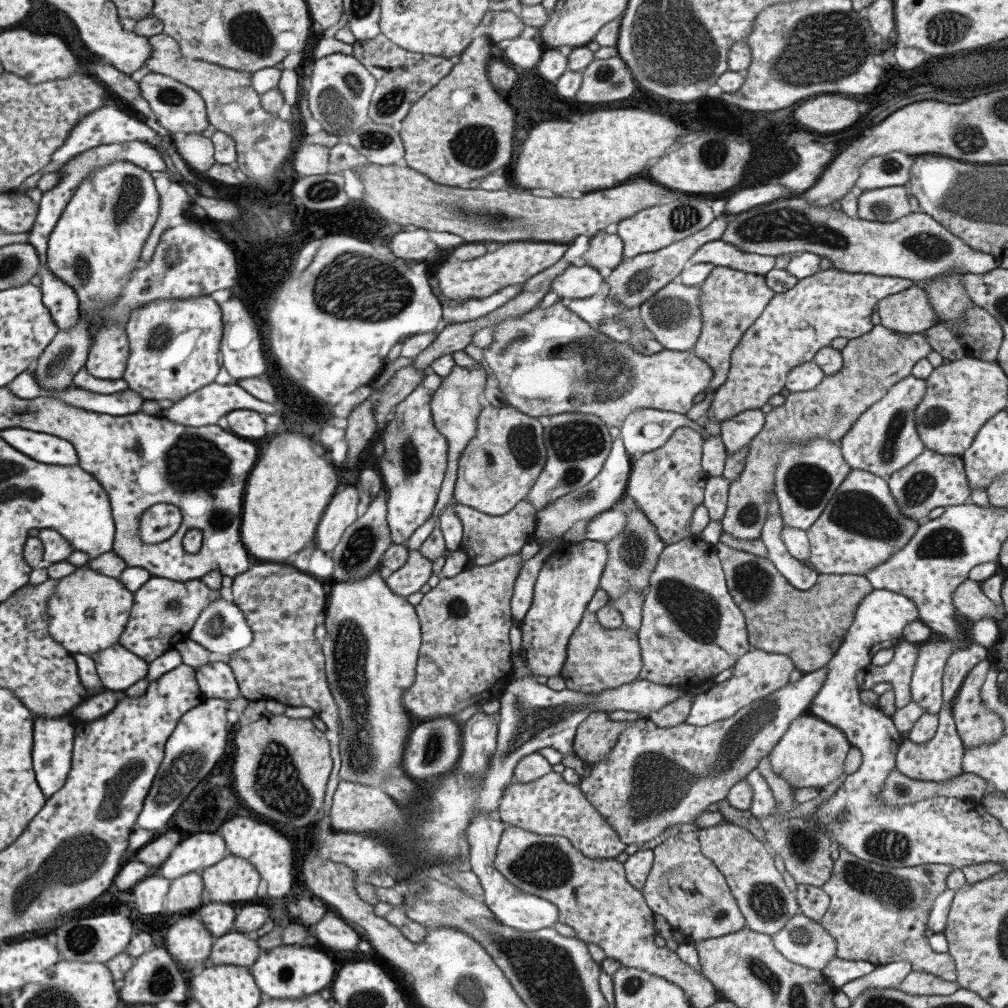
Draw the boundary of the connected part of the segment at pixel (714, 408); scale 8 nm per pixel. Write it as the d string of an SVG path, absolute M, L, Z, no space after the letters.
M836 269L817 271L798 279L791 289L775 293L755 322L745 330L730 352L726 379L716 388L706 414L697 422L702 426L707 416L721 422L743 410L759 409L769 397L781 394L789 370L812 361L817 350L829 346L833 338L842 336L849 340L869 332L873 326L871 313L881 299L907 290L909 286L923 290L929 282L930 278L913 281L874 274L849 274Z

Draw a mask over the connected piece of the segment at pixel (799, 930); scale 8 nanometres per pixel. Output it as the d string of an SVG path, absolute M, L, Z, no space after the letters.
M797 913L786 925L771 936L774 947L789 962L804 966L811 970L821 971L832 958L836 958L836 942L834 938L817 922Z

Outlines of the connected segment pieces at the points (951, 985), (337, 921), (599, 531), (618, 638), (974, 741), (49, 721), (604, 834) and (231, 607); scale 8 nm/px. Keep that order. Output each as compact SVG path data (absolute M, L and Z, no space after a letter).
M911 969L897 989L905 994L917 996L947 996L953 994L958 988L955 982L947 982L933 974Z
M327 909L325 914L309 929L321 944L333 950L355 950L359 942L358 934L333 910Z
M616 506L593 517L586 524L585 539L609 542L623 532L626 523L625 508Z
M585 611L569 637L566 659L558 676L565 681L566 689L598 695L605 689L614 689L637 680L641 667L636 634L625 627L603 628L594 612Z
M987 658L977 662L965 675L960 687L957 689L955 698L953 698L951 715L963 750L971 750L971 748L977 748L977 746L991 746L1003 734L1001 718L989 710L989 707L985 706L985 703L981 701L980 688L990 665Z
M35 716L36 740L34 745L34 770L40 787L51 798L64 788L72 773L72 760L76 742L76 726L70 718L41 718Z
M549 772L526 783L511 780L500 796L495 816L507 826L516 826L541 837L564 837L572 848L591 859L614 859L626 847L584 797L579 785L565 782L557 772Z
M218 598L210 602L193 623L189 638L209 652L227 655L244 649L253 638L243 613L231 602Z

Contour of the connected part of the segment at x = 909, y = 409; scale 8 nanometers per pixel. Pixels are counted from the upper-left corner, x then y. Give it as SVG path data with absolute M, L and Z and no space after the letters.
M913 375L906 376L893 383L879 400L861 413L838 442L849 470L869 470L871 474L887 478L923 452L924 444L915 430L914 410L925 387L924 380Z

